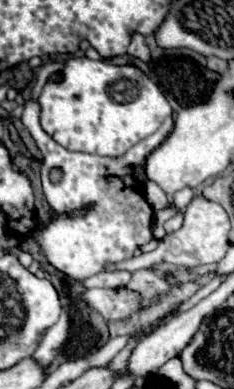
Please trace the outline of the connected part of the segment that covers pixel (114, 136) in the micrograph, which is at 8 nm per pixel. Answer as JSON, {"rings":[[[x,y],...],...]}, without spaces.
{"rings":[[[67,58],[63,70],[59,72],[61,80],[49,80],[39,96],[41,106],[41,128],[63,148],[73,152],[87,152],[97,156],[123,156],[139,140],[153,134],[161,122],[171,116],[171,106],[165,100],[163,92],[153,84],[137,66],[115,66],[103,60]]]}

